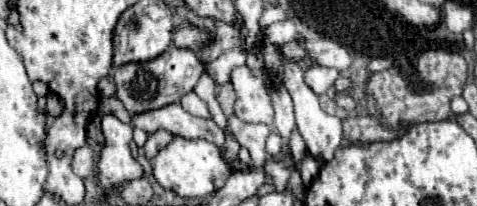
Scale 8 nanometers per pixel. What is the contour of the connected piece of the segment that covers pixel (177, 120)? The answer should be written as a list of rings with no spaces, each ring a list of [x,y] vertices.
[[[169,104],[159,110],[137,114],[133,116],[133,126],[145,130],[147,134],[167,130],[173,136],[181,138],[203,138],[219,148],[223,148],[225,144],[225,132],[213,120],[197,118],[185,112],[179,104]]]

